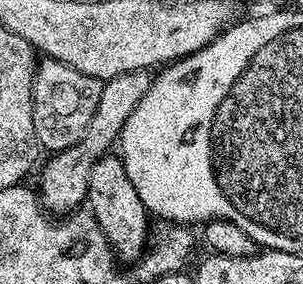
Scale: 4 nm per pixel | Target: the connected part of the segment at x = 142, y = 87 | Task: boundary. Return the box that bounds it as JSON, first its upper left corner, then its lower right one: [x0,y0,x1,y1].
[36,70,152,213]

